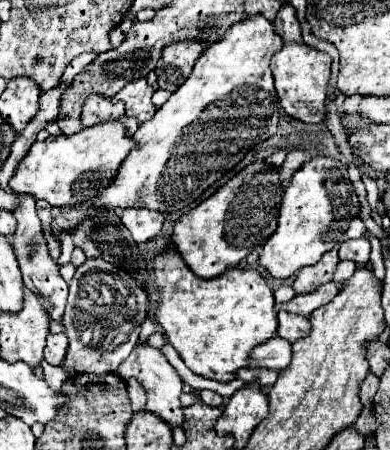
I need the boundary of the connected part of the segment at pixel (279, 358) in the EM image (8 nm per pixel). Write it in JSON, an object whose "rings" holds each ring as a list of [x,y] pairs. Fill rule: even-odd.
{"rings":[[[275,336],[253,348],[253,352],[249,354],[247,368],[267,368],[279,372],[289,366],[289,362],[289,342]]]}

